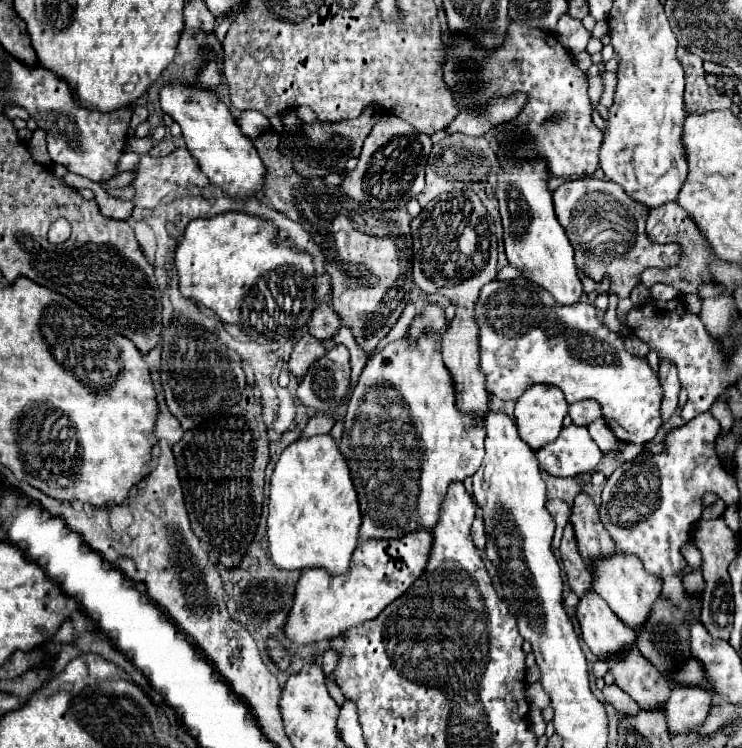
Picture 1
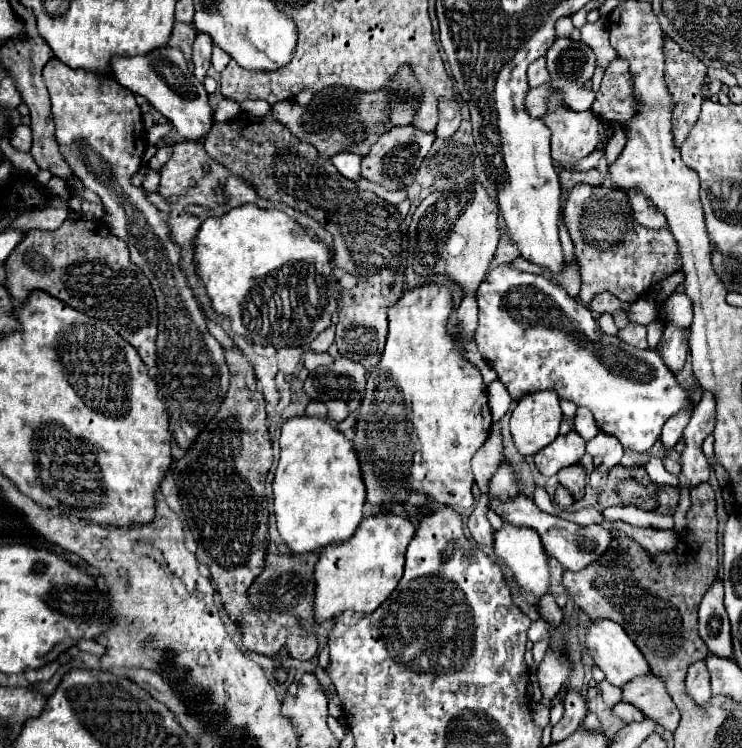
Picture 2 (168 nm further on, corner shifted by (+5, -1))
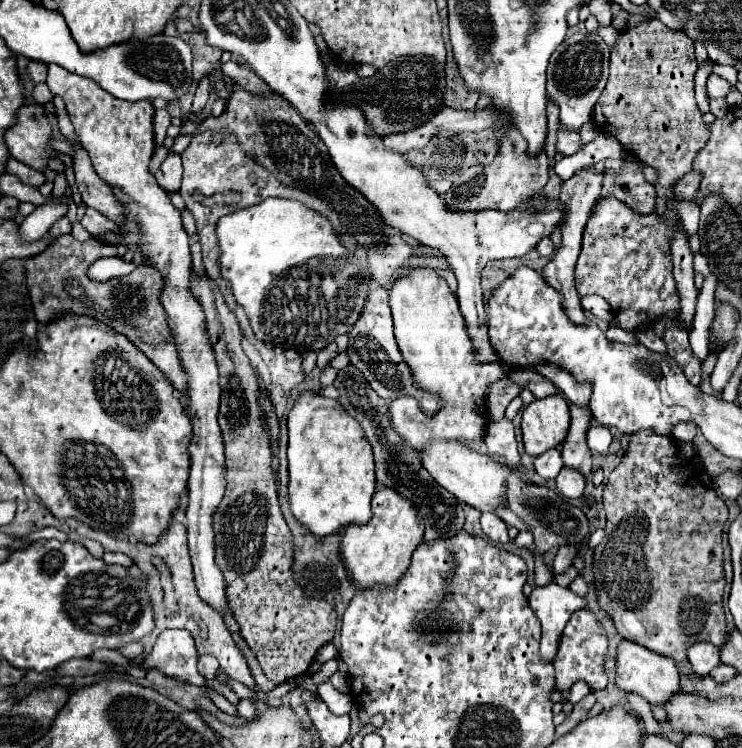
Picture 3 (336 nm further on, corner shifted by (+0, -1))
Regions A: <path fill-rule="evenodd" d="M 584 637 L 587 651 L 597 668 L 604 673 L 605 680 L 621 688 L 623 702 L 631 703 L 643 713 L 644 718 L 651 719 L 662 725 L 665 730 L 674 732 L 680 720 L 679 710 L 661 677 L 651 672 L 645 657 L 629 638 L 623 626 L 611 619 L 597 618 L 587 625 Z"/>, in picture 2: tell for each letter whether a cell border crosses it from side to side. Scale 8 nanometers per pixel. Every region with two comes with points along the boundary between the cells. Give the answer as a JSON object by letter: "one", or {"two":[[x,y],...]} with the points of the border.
{"A":{"two":[[650,672],[634,676],[619,686]]}}

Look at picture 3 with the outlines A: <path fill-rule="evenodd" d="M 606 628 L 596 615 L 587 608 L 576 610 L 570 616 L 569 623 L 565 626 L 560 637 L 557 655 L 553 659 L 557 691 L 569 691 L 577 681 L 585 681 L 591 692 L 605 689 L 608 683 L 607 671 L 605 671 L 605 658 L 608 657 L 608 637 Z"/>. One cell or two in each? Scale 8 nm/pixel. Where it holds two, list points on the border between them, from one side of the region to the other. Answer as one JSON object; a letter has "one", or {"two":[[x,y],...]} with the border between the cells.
{"A":"one"}

